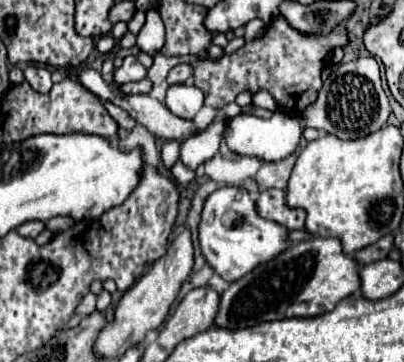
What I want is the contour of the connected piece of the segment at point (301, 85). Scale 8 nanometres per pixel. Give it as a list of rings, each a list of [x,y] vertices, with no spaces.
[[[277,17],[273,23],[267,25],[265,33],[249,43],[245,43],[239,51],[231,55],[223,55],[219,61],[209,57],[195,59],[191,63],[193,69],[193,83],[205,93],[205,105],[209,107],[223,107],[243,91],[251,95],[259,91],[269,91],[275,99],[277,107],[293,117],[303,117],[305,109],[317,99],[321,91],[321,71],[323,61],[327,55],[337,47],[349,45],[349,31],[345,23],[337,25],[329,35],[309,35],[293,29],[285,17]]]

